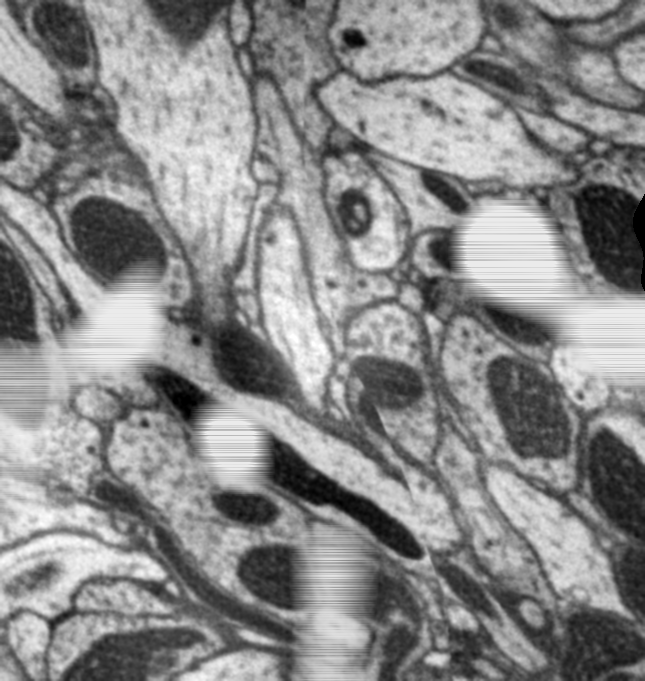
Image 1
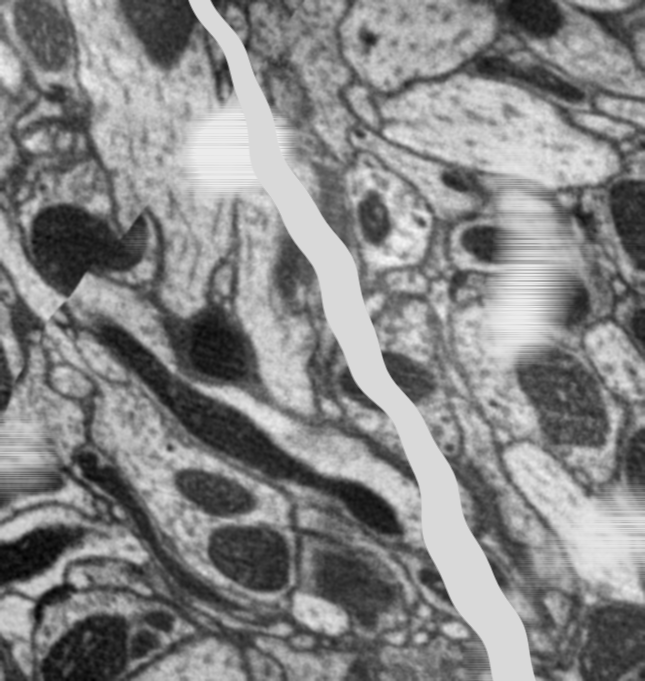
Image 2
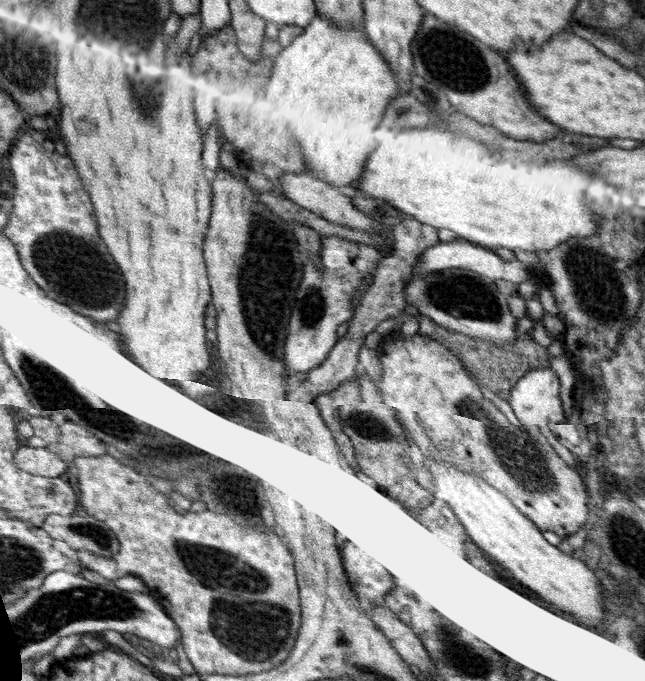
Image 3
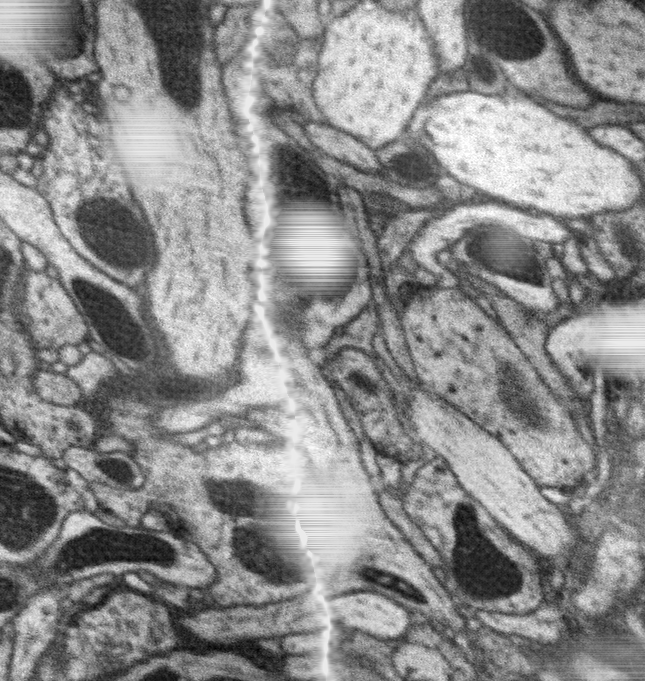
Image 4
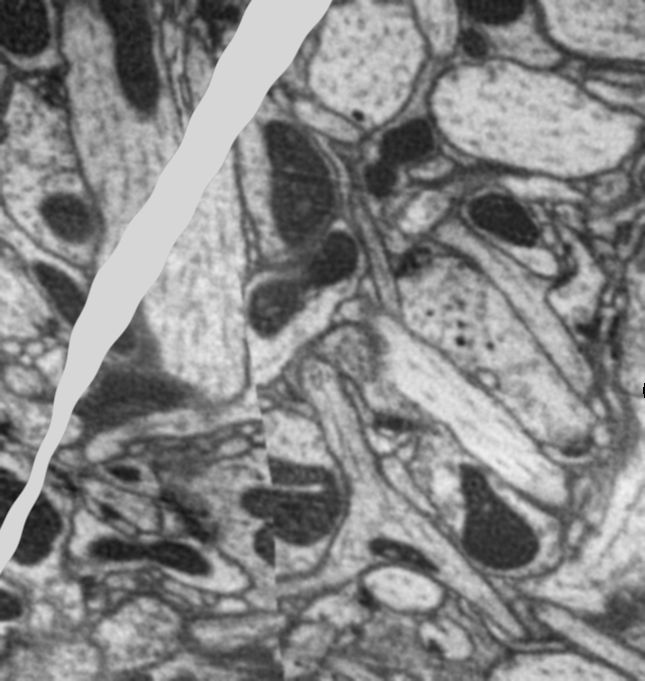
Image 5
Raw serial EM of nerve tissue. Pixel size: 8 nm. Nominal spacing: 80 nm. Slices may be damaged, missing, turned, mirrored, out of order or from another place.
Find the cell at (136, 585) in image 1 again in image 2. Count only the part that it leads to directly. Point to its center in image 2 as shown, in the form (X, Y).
(110, 574)

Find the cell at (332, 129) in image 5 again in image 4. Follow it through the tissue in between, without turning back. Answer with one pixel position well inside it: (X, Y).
(327, 140)

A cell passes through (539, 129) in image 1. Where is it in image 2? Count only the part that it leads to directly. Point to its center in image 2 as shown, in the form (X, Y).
(619, 131)

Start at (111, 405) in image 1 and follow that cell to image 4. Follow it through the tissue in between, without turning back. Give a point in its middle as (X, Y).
(54, 387)

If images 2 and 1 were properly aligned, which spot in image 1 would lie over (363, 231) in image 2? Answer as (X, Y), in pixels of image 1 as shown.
(339, 235)

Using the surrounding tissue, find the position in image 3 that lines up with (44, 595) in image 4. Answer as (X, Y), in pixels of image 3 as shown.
(31, 649)

